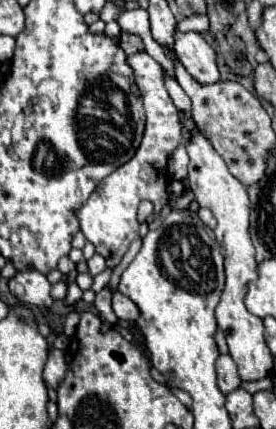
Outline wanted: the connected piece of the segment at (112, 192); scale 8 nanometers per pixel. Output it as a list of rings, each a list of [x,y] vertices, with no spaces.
[[[146,51],[128,55],[126,63],[134,71],[134,81],[140,89],[144,111],[146,111],[144,137],[142,137],[142,143],[136,151],[136,155],[128,163],[118,167],[114,173],[110,173],[106,179],[102,179],[96,185],[96,189],[92,191],[90,199],[78,211],[82,233],[86,235],[86,239],[90,243],[94,243],[96,253],[100,253],[106,259],[108,267],[116,267],[120,263],[120,259],[124,257],[124,253],[128,251],[130,243],[134,239],[138,239],[136,211],[138,211],[140,201],[144,201],[144,199],[152,201],[156,215],[162,211],[164,205],[168,205],[170,197],[168,197],[166,187],[170,183],[170,175],[166,171],[166,165],[168,165],[172,151],[182,141],[180,111],[176,109],[176,105],[172,103],[172,99],[164,87],[164,73],[162,73],[160,63],[154,57],[150,57]]]

